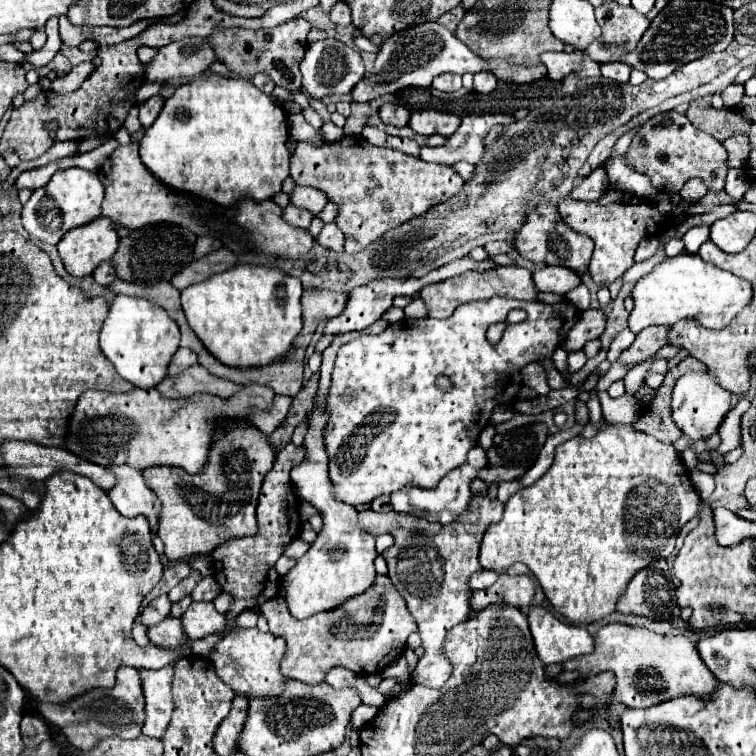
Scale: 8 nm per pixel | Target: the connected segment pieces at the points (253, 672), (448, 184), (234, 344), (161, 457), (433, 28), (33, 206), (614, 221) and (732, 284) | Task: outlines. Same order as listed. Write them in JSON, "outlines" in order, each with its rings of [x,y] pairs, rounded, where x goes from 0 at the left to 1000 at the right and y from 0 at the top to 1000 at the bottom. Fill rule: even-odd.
{"outlines":[[[[307,832],[296,845],[286,851],[280,858],[280,877],[288,896],[307,909],[312,919],[325,925],[336,922],[370,922],[376,914],[376,903],[381,901],[370,888],[370,874],[378,864],[378,848],[360,837],[347,837],[344,832]]],[[[421,173],[415,187],[394,187],[384,210],[384,234],[392,245],[426,253],[434,266],[447,271],[442,295],[458,311],[458,332],[471,332],[471,324],[495,321],[513,303],[556,287],[574,271],[593,266],[614,245],[611,234],[593,218],[563,216],[556,208],[495,194],[474,179],[437,189],[429,184],[426,173]]],[[[315,351],[241,385],[251,435],[278,470],[302,485],[349,485],[373,475],[399,438],[399,377],[368,356]]],[[[328,509],[304,528],[288,528],[283,522],[220,528],[206,515],[177,515],[156,522],[119,515],[106,525],[98,549],[93,552],[85,594],[135,618],[172,615],[183,623],[190,623],[196,618],[222,615],[241,618],[257,628],[265,626],[275,612],[286,557],[312,554],[331,560],[328,546],[333,541],[354,544],[362,522],[365,520],[349,509]]],[[[563,30],[553,36],[542,36],[526,46],[519,46],[508,54],[505,67],[500,70],[495,81],[495,91],[481,99],[466,118],[466,134],[468,136],[489,136],[508,126],[524,126],[532,118],[540,115],[569,115],[571,104],[585,97],[653,97],[659,107],[672,107],[683,112],[696,112],[704,107],[712,107],[722,99],[722,89],[717,83],[712,86],[683,86],[667,78],[635,78],[630,70],[624,70],[601,44],[595,44],[582,30]]],[[[114,224],[74,226],[63,245],[48,250],[29,279],[32,303],[56,321],[74,324],[93,303],[108,300],[132,287],[132,271],[138,263],[138,247],[127,229]]],[[[804,250],[791,266],[759,266],[754,258],[741,266],[738,282],[746,295],[762,308],[778,311],[786,319],[786,337],[780,343],[780,364],[794,377],[807,377],[839,351],[839,332],[849,316],[860,311],[854,271],[839,258]]],[[[902,335],[878,343],[862,361],[849,366],[836,382],[836,396],[839,422],[833,422],[833,438],[841,443],[854,433],[892,430],[899,422],[918,422],[937,435],[955,435],[995,398],[995,377],[987,374],[987,369],[929,345],[926,337]]]]}

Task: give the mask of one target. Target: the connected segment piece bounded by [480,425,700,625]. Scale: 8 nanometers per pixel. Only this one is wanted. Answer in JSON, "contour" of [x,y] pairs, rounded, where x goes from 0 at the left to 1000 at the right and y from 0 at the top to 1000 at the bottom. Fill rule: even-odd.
{"contour":[[[804,562],[799,570],[788,573],[783,581],[772,581],[772,578],[759,578],[754,583],[746,583],[743,589],[735,591],[735,604],[730,618],[725,620],[725,626],[720,631],[714,631],[706,642],[693,644],[688,652],[683,652],[680,657],[675,657],[675,663],[667,668],[667,687],[661,692],[656,692],[653,697],[648,697],[648,702],[643,702],[640,713],[638,713],[638,724],[635,724],[635,747],[646,755],[656,755],[656,758],[667,758],[675,747],[680,745],[693,745],[701,750],[701,755],[706,758],[706,763],[712,766],[712,771],[720,779],[722,792],[730,798],[730,803],[746,813],[754,824],[767,824],[767,827],[778,827],[786,821],[799,819],[802,813],[807,813],[815,806],[817,792],[825,787],[828,774],[833,771],[833,766],[849,755],[852,750],[857,750],[860,745],[870,742],[870,739],[884,739],[892,729],[894,721],[894,710],[897,702],[923,679],[923,665],[926,657],[921,652],[921,647],[913,639],[910,631],[910,620],[907,615],[899,610],[897,597],[889,589],[878,589],[870,586],[862,575],[839,570],[836,562]]]}

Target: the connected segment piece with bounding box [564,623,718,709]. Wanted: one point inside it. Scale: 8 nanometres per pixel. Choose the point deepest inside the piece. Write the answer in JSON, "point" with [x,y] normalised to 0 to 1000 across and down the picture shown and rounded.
{"point":[860,885]}

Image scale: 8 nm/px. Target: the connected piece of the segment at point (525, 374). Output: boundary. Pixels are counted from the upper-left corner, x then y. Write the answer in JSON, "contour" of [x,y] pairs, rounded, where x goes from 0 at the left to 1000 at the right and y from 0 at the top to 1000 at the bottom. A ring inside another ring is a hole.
{"contour":[[[701,480],[690,488],[690,501],[696,512],[704,512],[712,522],[725,522],[728,512],[722,507],[722,491],[714,480]]]}

